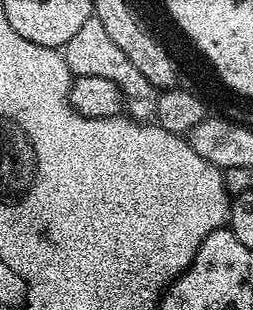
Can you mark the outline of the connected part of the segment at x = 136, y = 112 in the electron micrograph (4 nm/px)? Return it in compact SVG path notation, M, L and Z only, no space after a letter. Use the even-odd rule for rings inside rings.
M93 16L85 20L85 24L81 24L80 30L74 34L73 40L69 40L66 46L62 47L61 53L69 64L72 75L105 76L105 80L113 80L113 84L121 88L126 113L132 119L154 119L157 87L149 84L149 80L145 80L145 76L141 76L141 72L130 62L129 56L125 56L125 52L121 52L117 44L113 44L113 40L105 33L101 20Z

